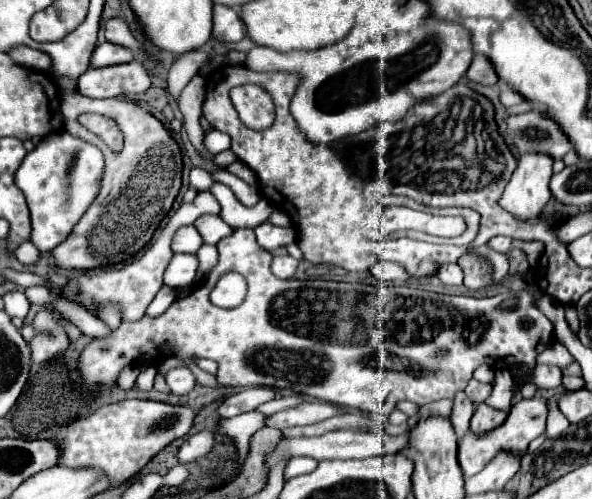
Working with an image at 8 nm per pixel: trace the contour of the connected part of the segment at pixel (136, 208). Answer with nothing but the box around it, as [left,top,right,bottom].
[53,91,183,269]

